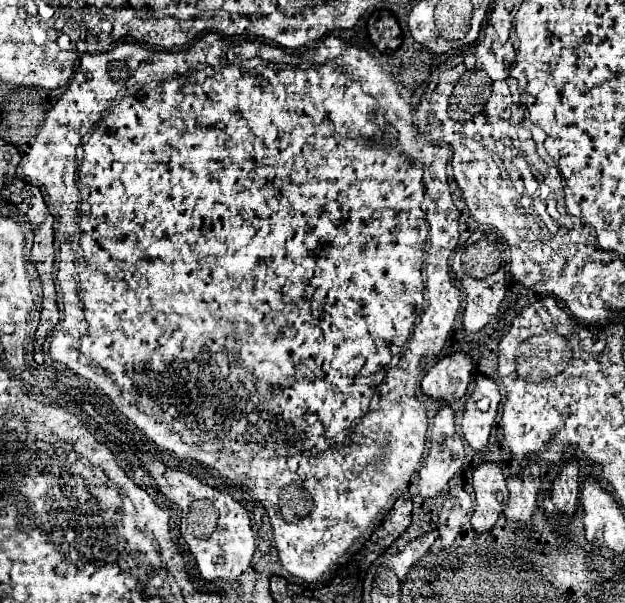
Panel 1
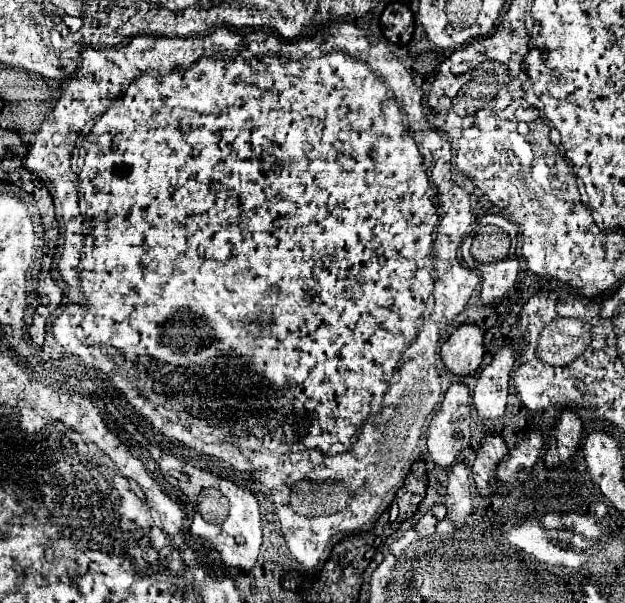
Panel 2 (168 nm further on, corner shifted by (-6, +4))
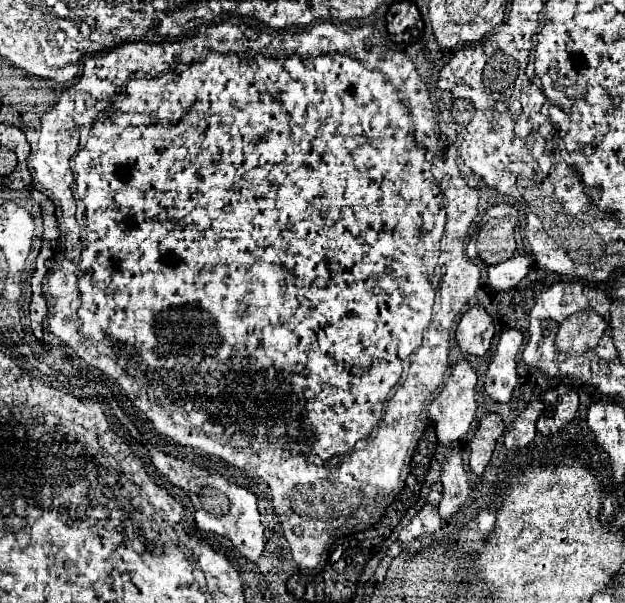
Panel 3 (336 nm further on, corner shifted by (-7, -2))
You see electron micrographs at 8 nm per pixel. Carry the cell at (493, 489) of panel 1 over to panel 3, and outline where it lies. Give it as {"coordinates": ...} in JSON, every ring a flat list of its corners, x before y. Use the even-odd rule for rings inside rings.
{"coordinates":[[489,413,481,419,473,439,469,441,469,465,473,473,483,475,495,449,497,437,503,433,503,427,503,419,497,413]]}

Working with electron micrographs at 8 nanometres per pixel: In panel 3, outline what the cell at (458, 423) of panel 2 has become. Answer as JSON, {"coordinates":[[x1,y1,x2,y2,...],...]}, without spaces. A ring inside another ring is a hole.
{"coordinates":[[461,359,455,363,455,367,451,369,451,375,447,377,441,393,431,401,429,405,429,417,433,419,437,437,443,445,451,445,451,441,463,441,471,421,475,419,475,411,477,411,477,401,475,401,475,387,477,387,477,373,471,367,469,359]]}

